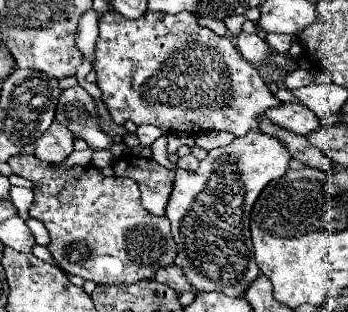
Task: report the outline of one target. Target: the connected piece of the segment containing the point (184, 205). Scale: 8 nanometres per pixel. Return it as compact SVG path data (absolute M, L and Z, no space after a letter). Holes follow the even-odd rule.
M260 130L234 138L232 144L208 152L196 172L176 166L176 182L166 208L172 222L172 236L178 244L176 264L184 270L190 284L202 292L224 292L242 296L248 284L258 276L254 246L250 240L250 210L262 188L288 170L292 156L284 142ZM204 192L204 198L198 194Z

